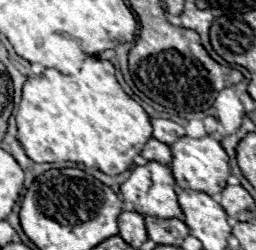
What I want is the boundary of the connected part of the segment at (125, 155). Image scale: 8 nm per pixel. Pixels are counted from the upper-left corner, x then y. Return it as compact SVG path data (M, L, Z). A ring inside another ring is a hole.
M92 56L84 60L78 76L66 76L38 62L30 63L16 114L18 140L28 158L34 162L80 162L108 176L130 170L134 156L152 138L152 126L144 108L120 88L114 66Z

